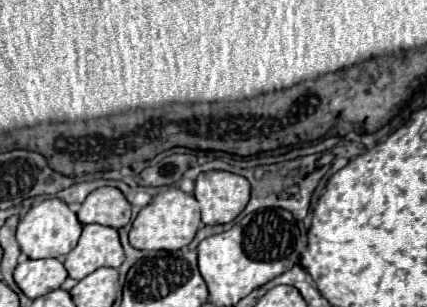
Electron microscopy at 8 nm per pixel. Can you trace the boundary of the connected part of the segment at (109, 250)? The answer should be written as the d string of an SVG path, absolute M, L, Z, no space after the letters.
M98 223L84 225L78 245L64 257L68 277L84 279L100 267L118 269L124 261L124 251L118 239L118 231Z

